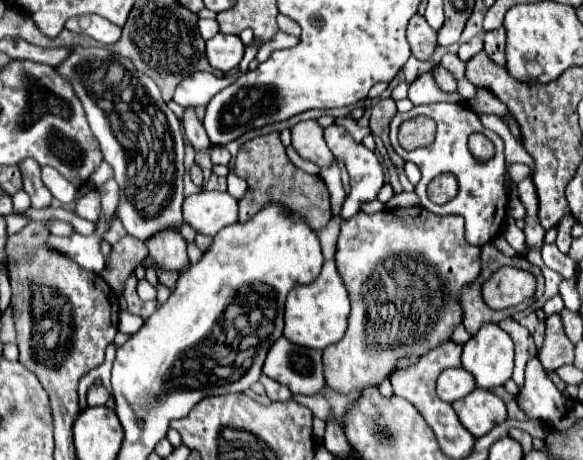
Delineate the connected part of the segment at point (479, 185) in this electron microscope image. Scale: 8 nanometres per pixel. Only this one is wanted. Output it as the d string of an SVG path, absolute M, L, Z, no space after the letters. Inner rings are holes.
M431 103L431 105L419 105L419 107L413 107L409 113L397 113L391 121L391 145L397 147L395 152L402 157L405 161L413 161L421 173L423 173L423 179L419 181L419 185L415 187L419 199L421 199L421 205L435 213L435 215L461 215L465 217L465 239L467 243L471 245L485 245L489 243L495 235L501 233L503 229L503 223L505 223L505 217L507 217L507 191L505 191L505 159L503 159L503 139L497 135L497 133L486 129L479 117L463 103ZM419 115L425 115L425 117L431 117L435 123L437 123L437 131L435 131L435 141L431 145L425 145L421 149L415 149L415 151L406 151L401 149L399 141L397 141L397 133L399 133L399 125L407 119L413 119L413 117L419 117ZM471 133L483 133L485 137L489 137L495 145L495 157L487 163L479 163L471 153L469 153L469 147L467 147L467 137ZM441 173L451 173L455 175L457 183L459 183L459 193L457 197L453 197L449 203L445 205L435 205L429 197L427 197L427 185L431 183L433 177L441 175Z

